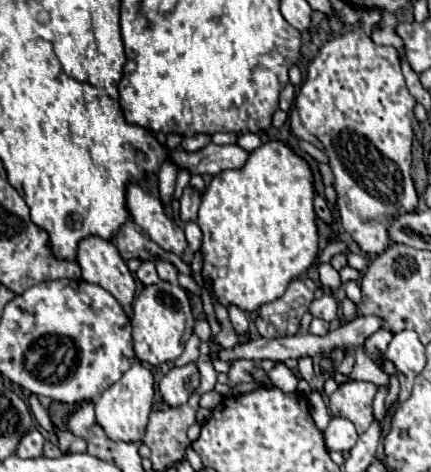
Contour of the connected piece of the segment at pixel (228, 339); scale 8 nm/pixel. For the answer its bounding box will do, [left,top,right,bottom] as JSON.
[208,299,238,347]

